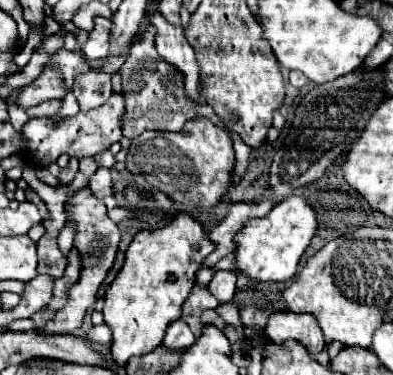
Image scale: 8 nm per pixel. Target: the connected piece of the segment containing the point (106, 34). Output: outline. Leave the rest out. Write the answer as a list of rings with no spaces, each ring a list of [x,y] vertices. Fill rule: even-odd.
[[[96,16],[94,18],[94,30],[88,36],[88,42],[82,50],[82,54],[88,60],[96,60],[102,56],[108,56],[108,48],[110,48],[110,30],[112,30],[112,20]]]

